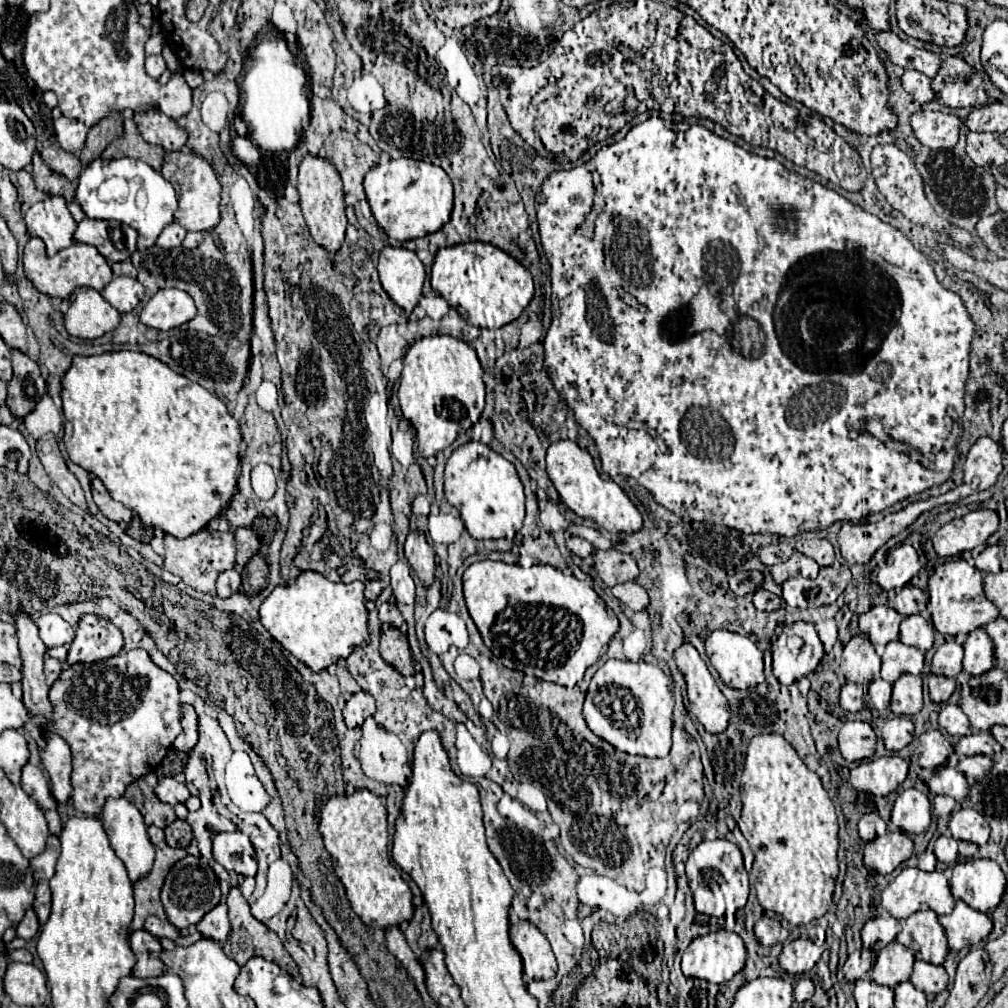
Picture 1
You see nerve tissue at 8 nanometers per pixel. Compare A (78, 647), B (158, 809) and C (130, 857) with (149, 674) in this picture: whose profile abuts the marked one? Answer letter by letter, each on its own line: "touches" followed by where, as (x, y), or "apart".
A: touches (94, 661)
B: touches (136, 779)
C: touches (106, 801)

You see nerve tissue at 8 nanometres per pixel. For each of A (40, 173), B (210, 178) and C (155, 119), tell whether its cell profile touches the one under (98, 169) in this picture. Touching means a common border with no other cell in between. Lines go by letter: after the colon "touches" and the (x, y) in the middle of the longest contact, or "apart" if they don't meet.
A: touches (75, 191)
B: touches (174, 192)
C: apart

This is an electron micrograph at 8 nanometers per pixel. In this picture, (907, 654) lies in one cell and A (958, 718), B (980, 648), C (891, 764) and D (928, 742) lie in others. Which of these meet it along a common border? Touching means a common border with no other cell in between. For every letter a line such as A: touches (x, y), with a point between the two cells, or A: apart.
A: apart
B: apart
C: apart
D: apart

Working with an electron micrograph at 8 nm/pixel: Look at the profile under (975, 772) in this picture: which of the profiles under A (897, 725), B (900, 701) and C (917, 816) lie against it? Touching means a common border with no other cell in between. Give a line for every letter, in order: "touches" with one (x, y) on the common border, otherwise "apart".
A: apart
B: apart
C: apart

